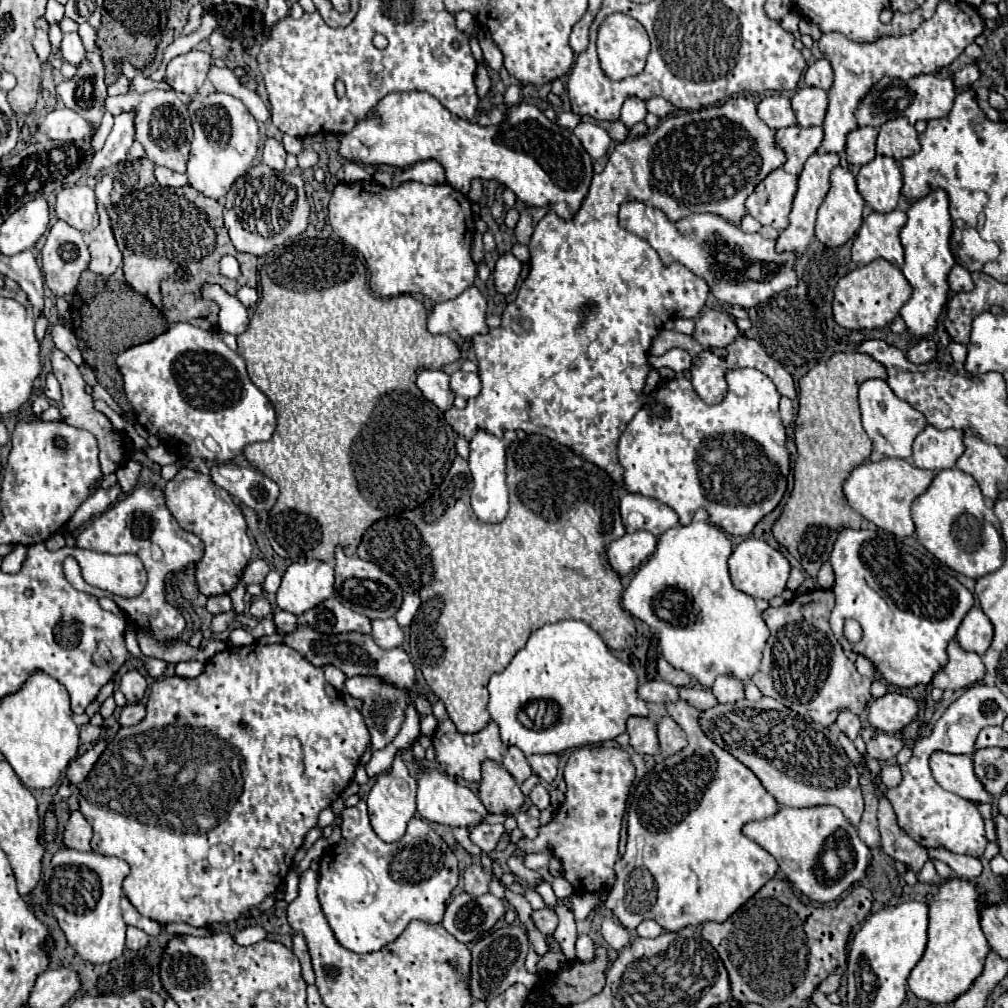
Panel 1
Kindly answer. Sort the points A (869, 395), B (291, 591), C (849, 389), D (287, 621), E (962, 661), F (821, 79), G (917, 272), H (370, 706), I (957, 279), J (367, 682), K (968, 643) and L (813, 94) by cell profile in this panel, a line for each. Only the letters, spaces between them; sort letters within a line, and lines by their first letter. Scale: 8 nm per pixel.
A
B
C
D
E
F
G
H J
I
K
L

